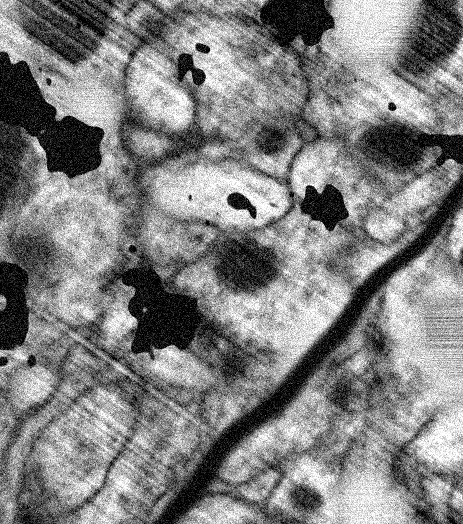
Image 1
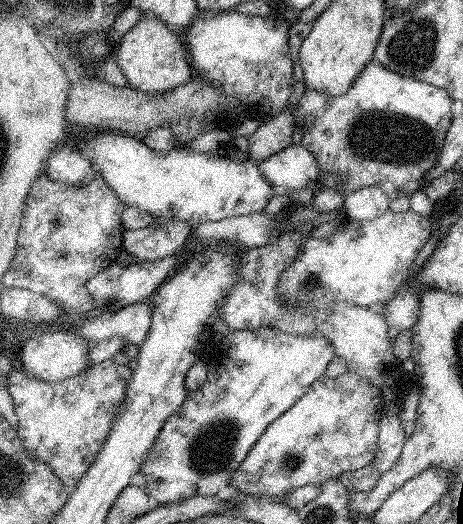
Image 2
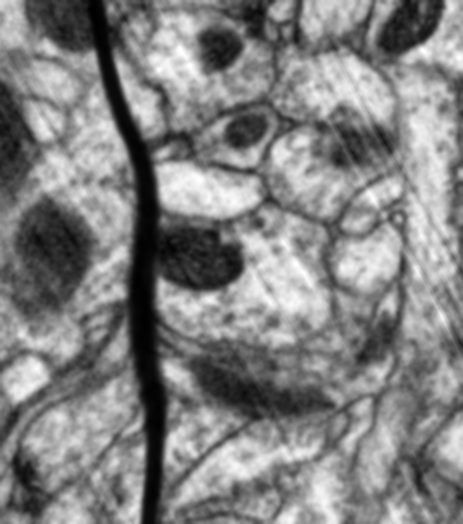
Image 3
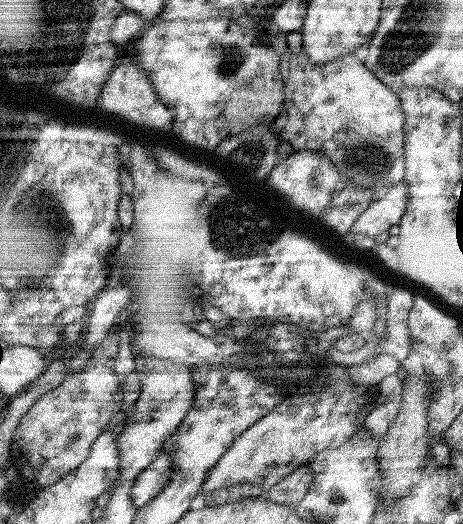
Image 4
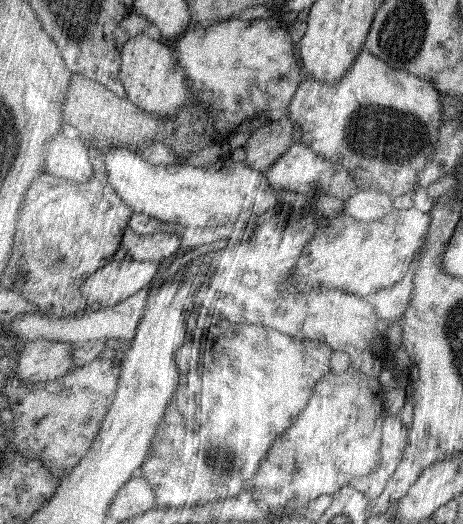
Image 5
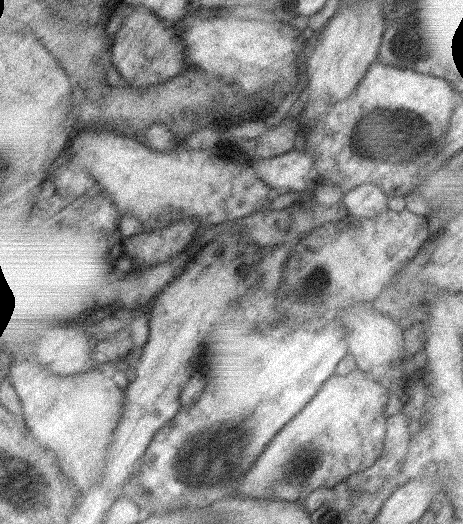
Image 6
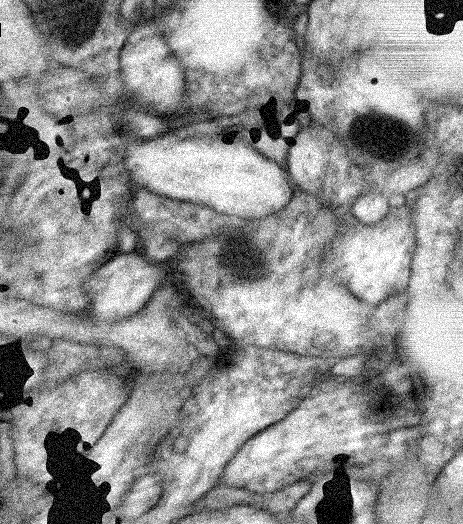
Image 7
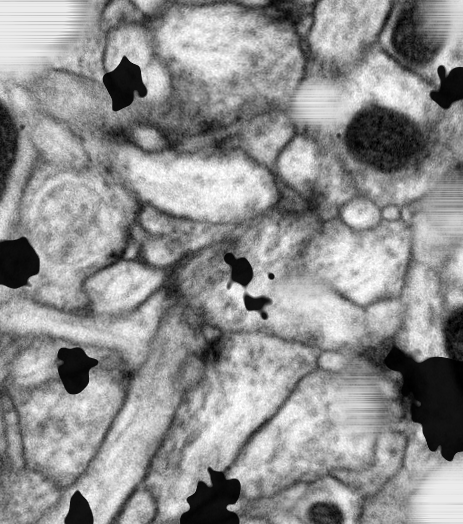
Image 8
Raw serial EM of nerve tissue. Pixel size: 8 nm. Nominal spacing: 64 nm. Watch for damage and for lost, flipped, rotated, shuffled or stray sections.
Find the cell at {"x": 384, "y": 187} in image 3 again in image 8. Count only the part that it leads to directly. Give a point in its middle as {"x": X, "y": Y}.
{"x": 420, "y": 185}

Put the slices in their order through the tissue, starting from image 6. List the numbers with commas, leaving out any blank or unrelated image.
6, 2, 5, 8, 7, 1, 4, 3

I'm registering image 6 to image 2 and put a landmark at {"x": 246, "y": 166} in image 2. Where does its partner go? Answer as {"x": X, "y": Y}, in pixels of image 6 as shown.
{"x": 246, "y": 167}

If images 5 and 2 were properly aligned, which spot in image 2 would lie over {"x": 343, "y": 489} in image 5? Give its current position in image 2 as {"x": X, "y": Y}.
{"x": 327, "y": 481}

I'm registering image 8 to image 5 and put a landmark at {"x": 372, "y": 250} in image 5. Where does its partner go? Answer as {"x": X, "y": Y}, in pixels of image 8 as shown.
{"x": 364, "y": 258}

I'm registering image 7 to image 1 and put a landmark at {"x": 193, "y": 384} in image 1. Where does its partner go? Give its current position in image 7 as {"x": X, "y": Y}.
{"x": 189, "y": 371}

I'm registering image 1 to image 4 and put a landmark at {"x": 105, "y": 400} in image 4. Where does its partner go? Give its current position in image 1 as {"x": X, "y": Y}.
{"x": 117, "y": 424}

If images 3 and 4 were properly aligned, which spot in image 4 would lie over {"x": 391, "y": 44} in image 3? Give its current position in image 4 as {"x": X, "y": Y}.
{"x": 396, "y": 55}

